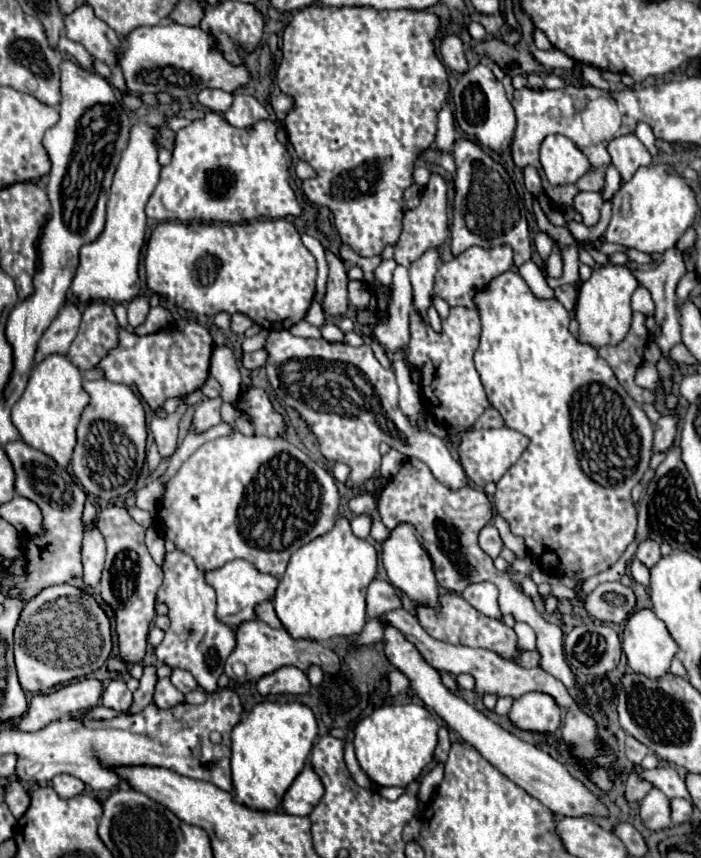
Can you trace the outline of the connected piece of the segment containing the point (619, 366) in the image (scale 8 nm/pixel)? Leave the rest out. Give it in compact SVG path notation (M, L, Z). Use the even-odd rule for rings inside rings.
M642 313L632 315L632 325L628 335L618 345L600 347L598 355L612 367L618 383L626 389L626 393L636 403L654 403L654 393L648 389L642 389L634 383L634 373L638 365L642 363L642 351L646 347L646 317Z

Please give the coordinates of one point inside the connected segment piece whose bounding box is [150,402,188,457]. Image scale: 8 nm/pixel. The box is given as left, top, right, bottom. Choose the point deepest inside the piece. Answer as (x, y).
(165, 427)

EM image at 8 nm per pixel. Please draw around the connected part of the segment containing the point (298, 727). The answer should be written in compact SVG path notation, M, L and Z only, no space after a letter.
M300 701L258 703L248 713L248 717L232 729L234 801L252 805L262 811L274 811L276 807L280 807L286 789L304 769L316 735L318 723L308 705Z

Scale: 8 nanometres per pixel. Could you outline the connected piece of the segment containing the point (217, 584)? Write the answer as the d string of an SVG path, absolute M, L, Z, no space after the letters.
M236 559L236 561L226 563L226 565L220 567L220 569L208 571L208 573L206 573L206 583L212 585L214 591L216 591L216 599L218 599L216 617L218 617L222 623L226 623L228 627L234 627L234 625L240 625L240 623L244 623L244 621L256 619L254 607L256 607L258 603L262 603L264 599L272 599L272 595L274 595L274 591L276 591L276 585L278 585L278 579L272 577L272 575L266 575L266 573L256 571L248 561Z

